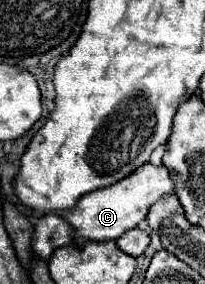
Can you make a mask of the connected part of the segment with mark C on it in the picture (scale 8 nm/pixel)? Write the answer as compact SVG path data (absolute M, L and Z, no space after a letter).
M147 163L147 165L139 167L137 171L133 171L133 175L127 175L125 179L121 179L109 187L83 195L77 201L77 205L69 211L63 211L61 217L75 231L75 239L73 239L75 247L83 247L87 241L115 241L125 231L135 229L137 223L145 219L145 215L153 203L157 203L165 195L173 195L173 193L175 193L173 179L171 179L169 171L165 171L163 165L155 167L155 165Z

